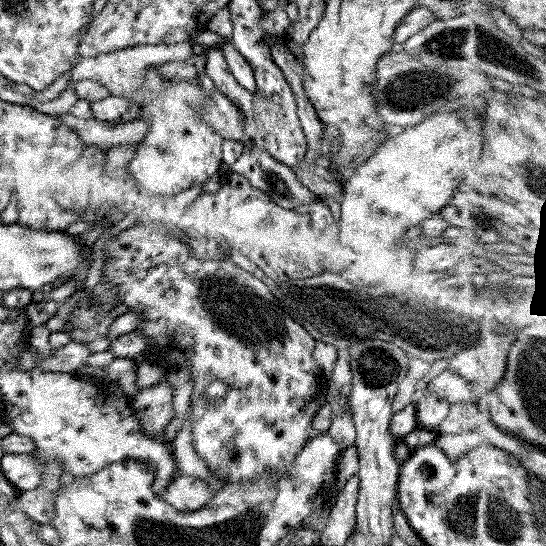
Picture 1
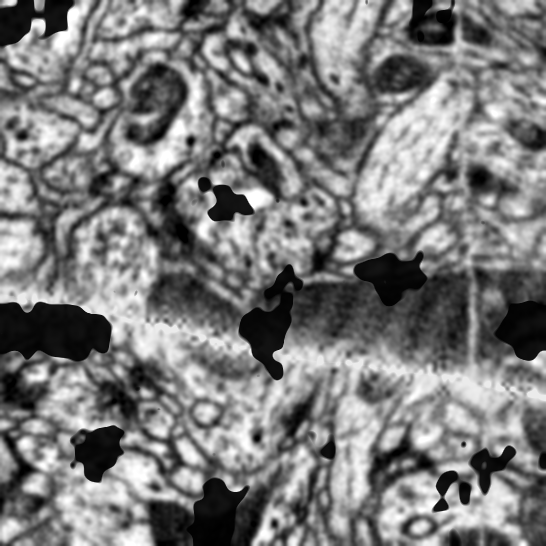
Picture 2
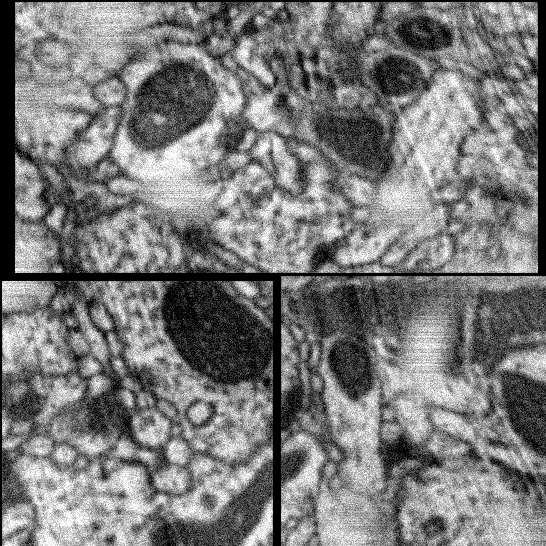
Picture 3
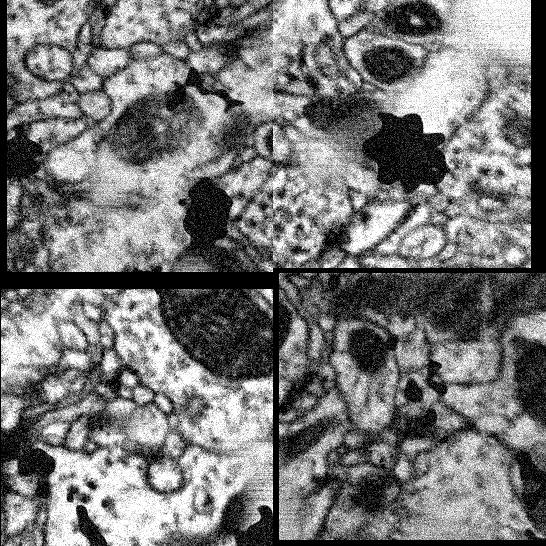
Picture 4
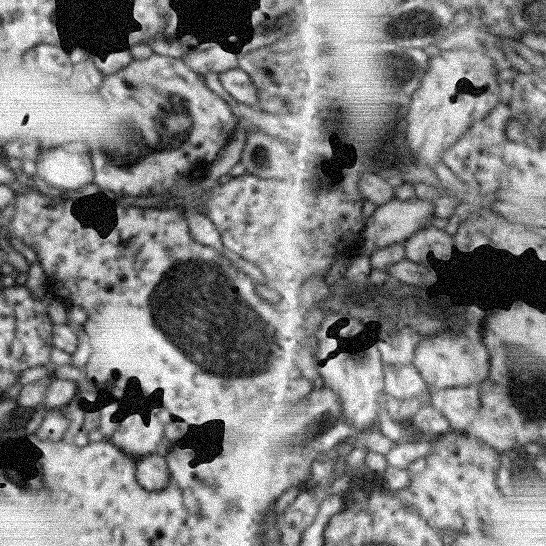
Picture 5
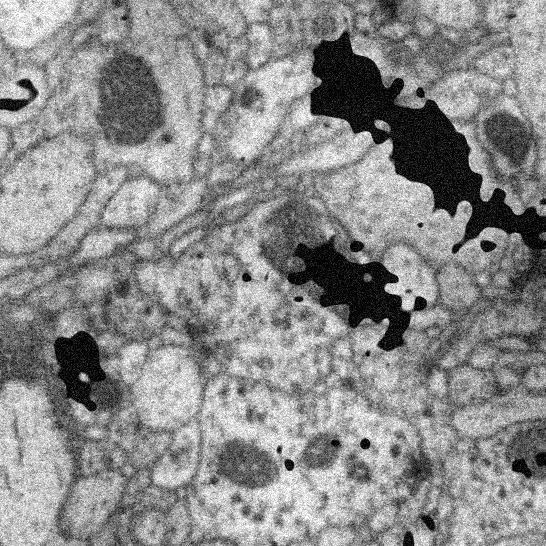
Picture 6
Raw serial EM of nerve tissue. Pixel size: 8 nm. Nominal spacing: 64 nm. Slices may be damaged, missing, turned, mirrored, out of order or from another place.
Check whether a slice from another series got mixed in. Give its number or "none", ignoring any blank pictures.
6

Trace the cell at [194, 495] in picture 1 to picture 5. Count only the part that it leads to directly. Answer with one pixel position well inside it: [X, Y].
[152, 472]

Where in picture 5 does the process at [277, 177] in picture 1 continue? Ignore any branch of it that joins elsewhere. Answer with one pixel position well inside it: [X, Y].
[264, 156]

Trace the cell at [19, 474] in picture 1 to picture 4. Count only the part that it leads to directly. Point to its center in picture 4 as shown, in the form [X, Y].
[206, 543]

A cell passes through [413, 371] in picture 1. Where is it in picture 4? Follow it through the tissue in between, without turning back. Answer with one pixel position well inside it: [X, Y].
[412, 354]

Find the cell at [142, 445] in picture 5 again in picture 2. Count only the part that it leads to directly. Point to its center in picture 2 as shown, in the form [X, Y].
[155, 418]

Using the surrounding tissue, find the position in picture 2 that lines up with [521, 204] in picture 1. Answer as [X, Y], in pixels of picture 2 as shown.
[514, 158]

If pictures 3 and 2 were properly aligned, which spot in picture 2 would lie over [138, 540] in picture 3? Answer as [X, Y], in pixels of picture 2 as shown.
[150, 529]

